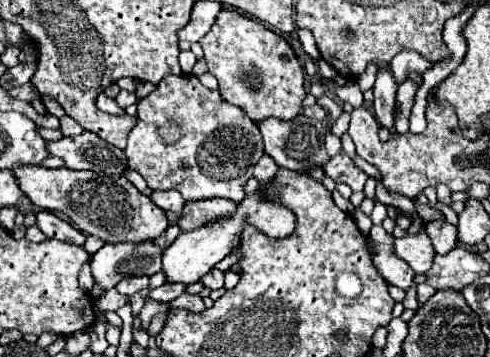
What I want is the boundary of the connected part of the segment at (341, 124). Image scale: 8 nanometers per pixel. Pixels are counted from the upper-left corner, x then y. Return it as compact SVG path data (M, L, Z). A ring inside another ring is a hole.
M343 111L341 116L332 126L331 132L336 136L341 137L348 130L350 117L349 113Z

